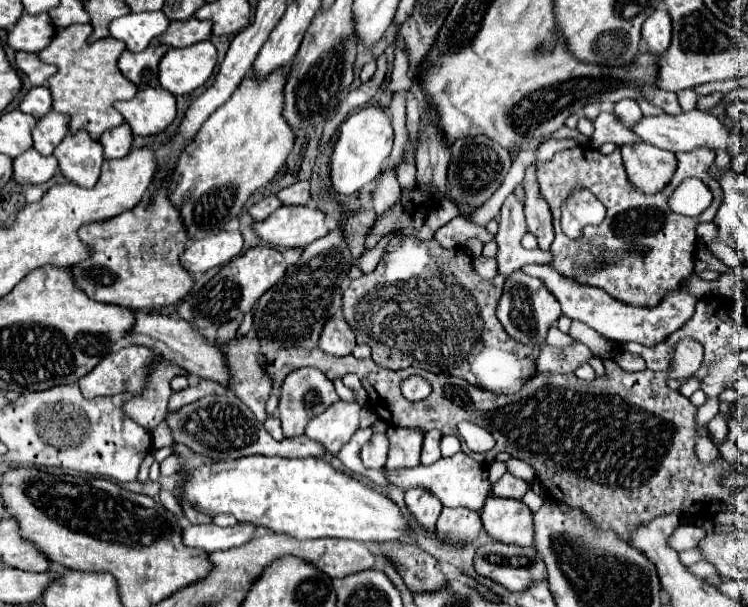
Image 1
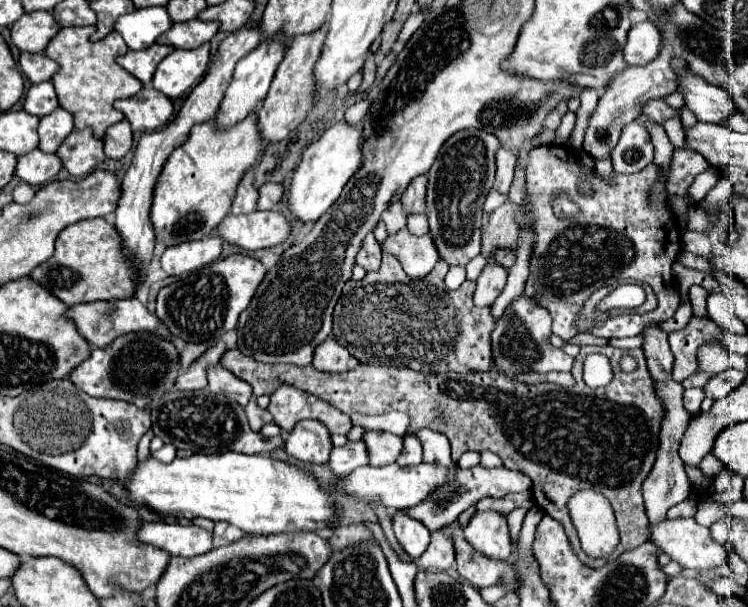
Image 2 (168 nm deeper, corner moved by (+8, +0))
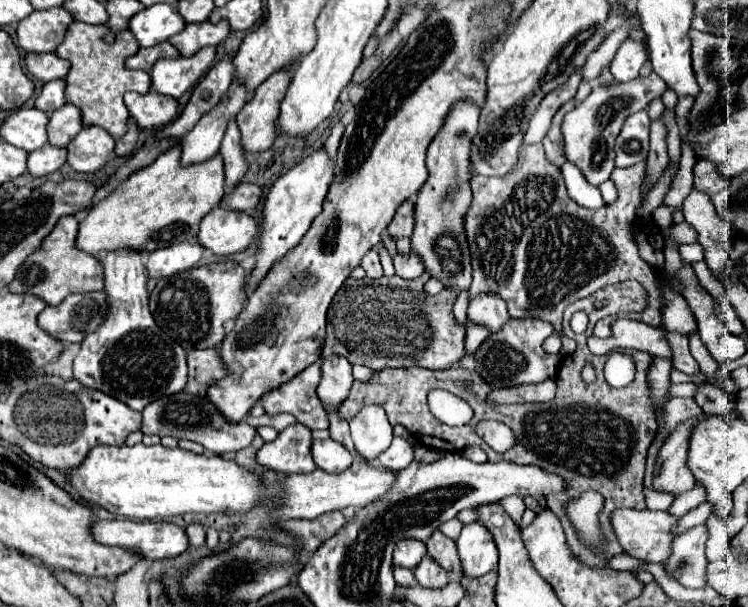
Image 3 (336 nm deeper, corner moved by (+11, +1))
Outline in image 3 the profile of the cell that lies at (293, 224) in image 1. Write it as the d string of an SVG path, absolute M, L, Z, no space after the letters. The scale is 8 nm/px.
M213 208L199 224L197 244L215 256L231 256L245 250L257 236L257 222L251 214Z

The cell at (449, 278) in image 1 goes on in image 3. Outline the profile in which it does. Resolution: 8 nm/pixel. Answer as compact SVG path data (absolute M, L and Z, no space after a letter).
M423 274L417 280L403 280L399 276L387 278L381 276L377 280L363 278L347 278L343 288L335 294L329 312L327 312L327 338L321 356L327 358L333 352L345 356L351 364L363 364L373 370L383 368L411 368L421 366L429 370L445 370L457 364L465 356L465 326L457 326L453 318L453 294L443 290L437 296L429 296L423 292L423 284L429 280Z

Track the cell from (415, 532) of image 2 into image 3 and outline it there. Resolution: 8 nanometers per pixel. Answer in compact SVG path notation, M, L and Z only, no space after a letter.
M401 540L395 546L393 552L393 564L395 566L403 566L403 568L417 568L417 564L421 562L421 558L425 556L425 544L419 540Z

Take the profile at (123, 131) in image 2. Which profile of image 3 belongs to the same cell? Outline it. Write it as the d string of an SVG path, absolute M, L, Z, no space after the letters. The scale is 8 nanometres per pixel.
M129 118L129 130L123 138L117 140L117 146L115 146L115 154L117 156L129 156L135 152L137 148L137 142L139 142L139 126L133 118Z

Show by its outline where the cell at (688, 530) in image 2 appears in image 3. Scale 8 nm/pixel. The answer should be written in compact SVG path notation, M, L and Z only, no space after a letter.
M621 508L611 516L611 528L623 548L625 554L641 560L641 562L661 562L667 560L671 554L671 526L677 522L675 516L669 512L653 512L653 510L631 510Z

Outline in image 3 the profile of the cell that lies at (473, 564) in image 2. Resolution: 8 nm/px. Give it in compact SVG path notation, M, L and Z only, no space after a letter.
M437 530L437 532L433 532L433 536L429 536L425 546L427 546L427 556L431 560L435 560L441 568L451 570L451 572L461 572L461 562L459 562L459 556L457 556L457 548L455 548L455 542L451 538L443 536Z

